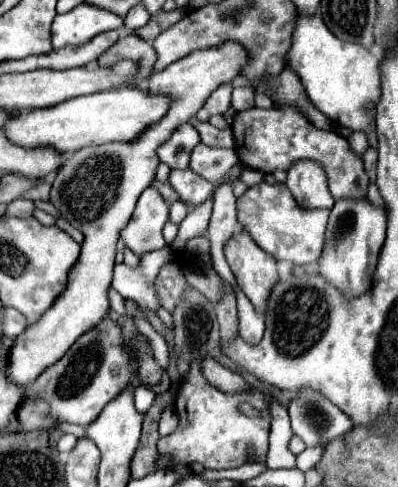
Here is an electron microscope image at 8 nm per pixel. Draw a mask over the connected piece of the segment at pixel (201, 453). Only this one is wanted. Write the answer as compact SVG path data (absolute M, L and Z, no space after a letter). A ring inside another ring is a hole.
M192 362L190 374L180 384L174 410L180 418L178 430L166 438L158 440L158 454L168 456L172 464L192 464L198 462L206 470L238 468L246 462L264 462L268 452L268 432L270 414L268 404L260 394L220 394L216 388L208 386L198 364ZM240 404L250 404L258 410L258 416L246 416L240 412Z

